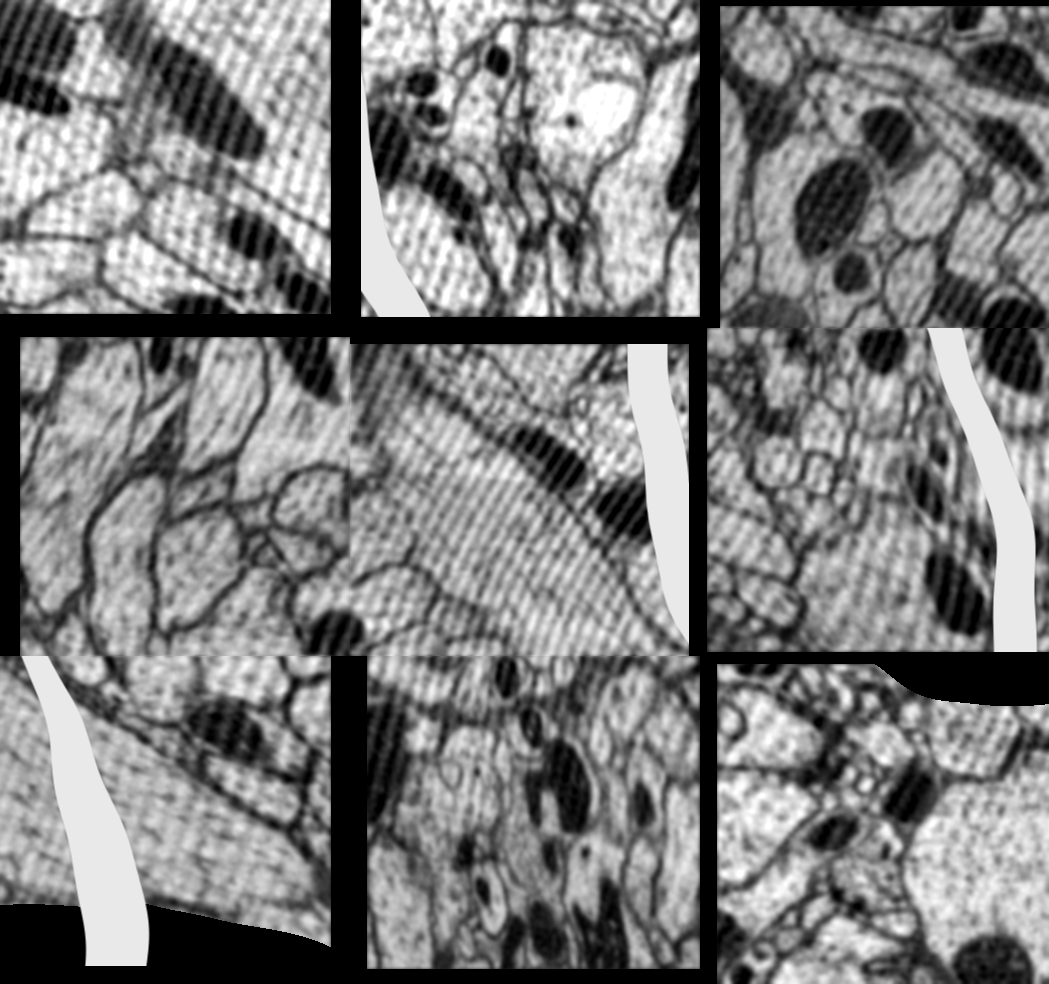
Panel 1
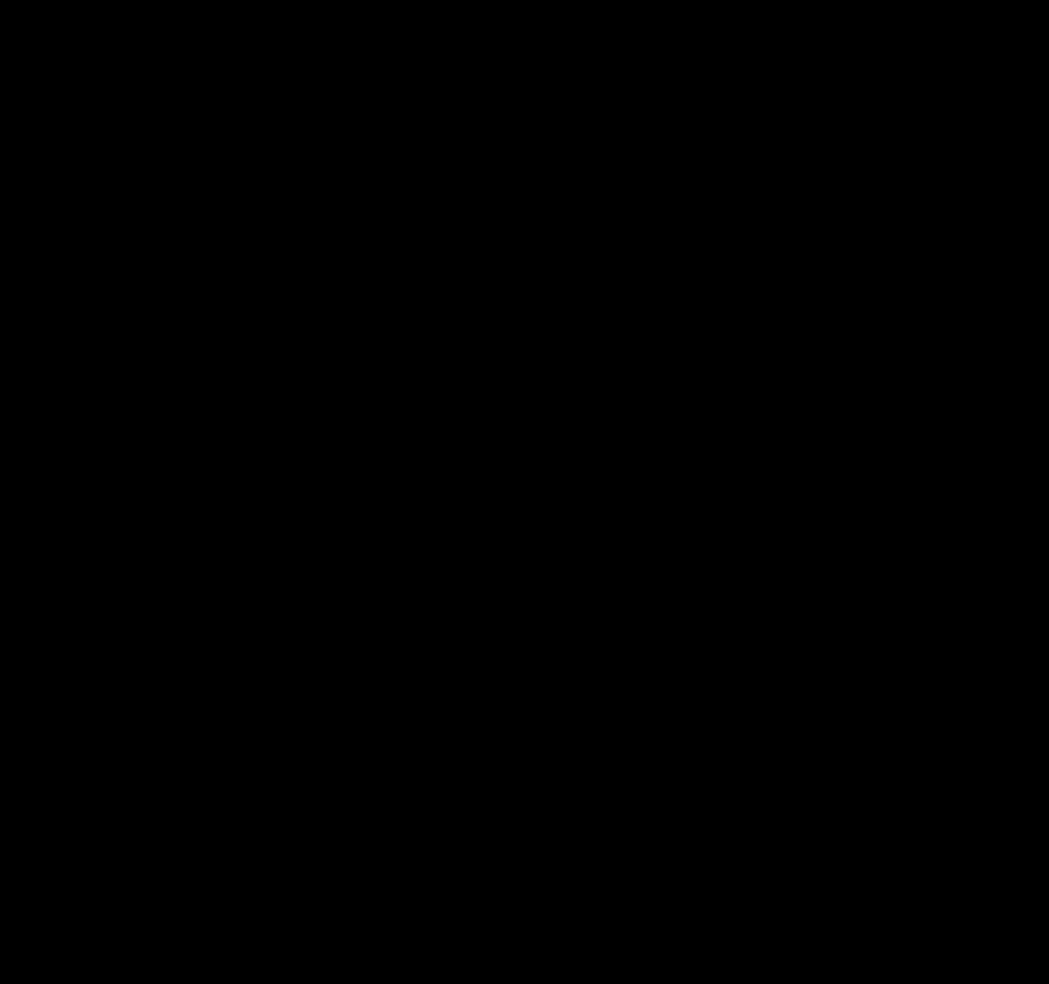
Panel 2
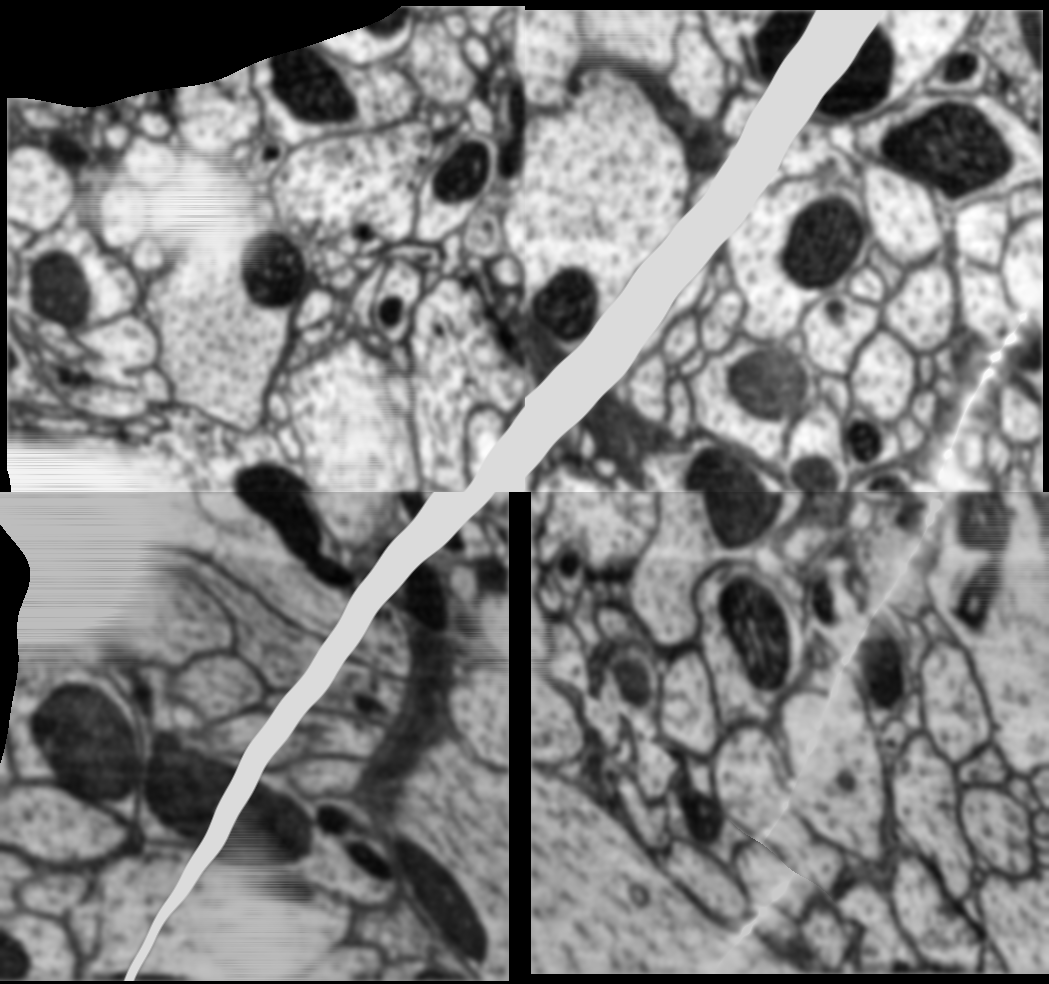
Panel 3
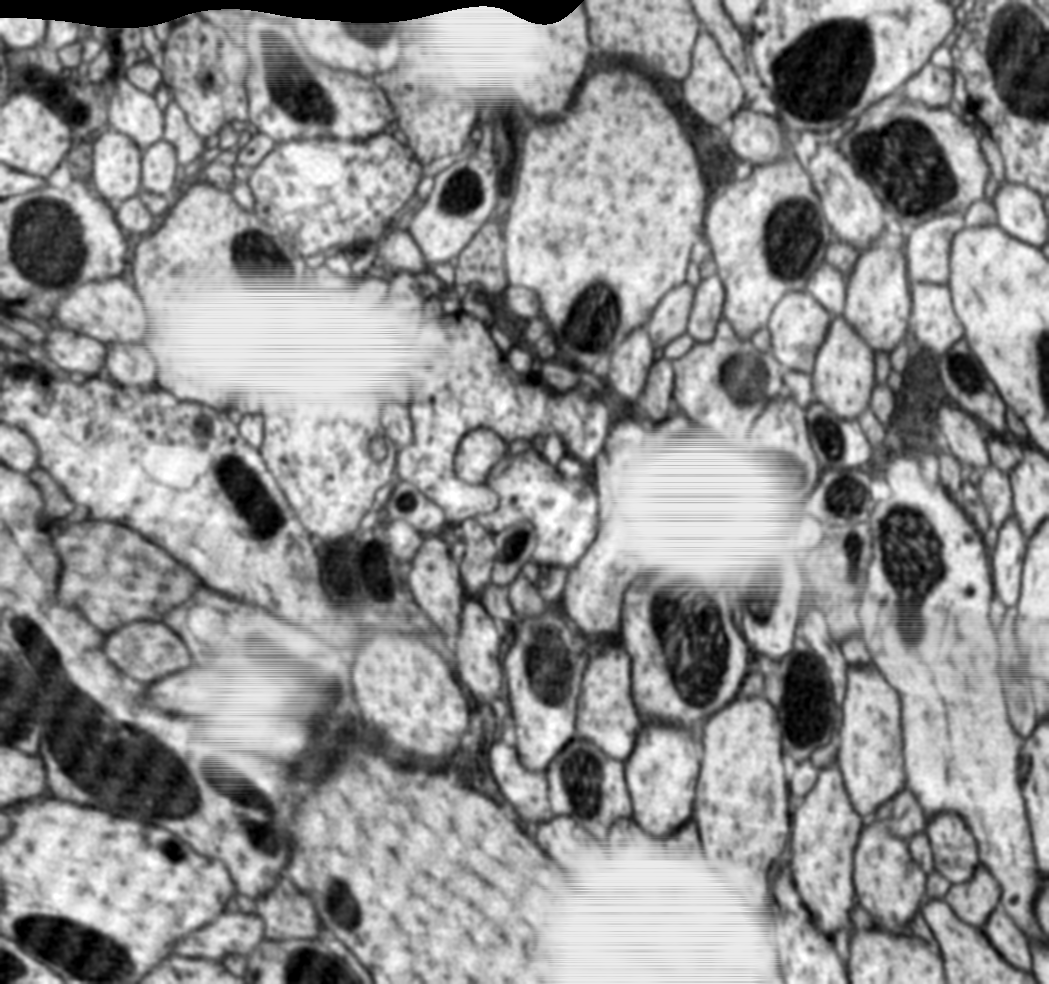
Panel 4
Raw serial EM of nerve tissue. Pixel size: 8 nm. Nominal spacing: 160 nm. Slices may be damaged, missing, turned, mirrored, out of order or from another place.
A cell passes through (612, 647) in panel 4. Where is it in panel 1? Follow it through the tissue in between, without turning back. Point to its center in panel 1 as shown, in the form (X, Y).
(242, 673)

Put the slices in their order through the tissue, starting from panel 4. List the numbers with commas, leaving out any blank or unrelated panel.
4, 3, 1

